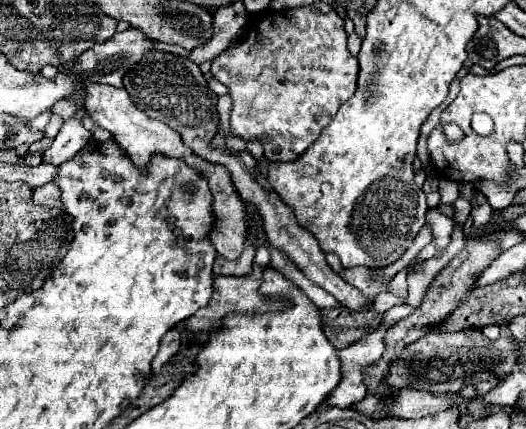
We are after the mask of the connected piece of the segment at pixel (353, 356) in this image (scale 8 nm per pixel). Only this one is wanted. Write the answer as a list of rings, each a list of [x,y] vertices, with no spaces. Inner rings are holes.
[[[401,307],[401,309],[387,309],[383,315],[381,315],[381,323],[379,323],[379,327],[373,331],[373,333],[369,333],[369,335],[365,335],[365,339],[361,339],[361,341],[357,341],[357,343],[351,343],[349,347],[345,347],[345,349],[339,349],[337,351],[337,357],[339,357],[339,361],[341,361],[341,381],[339,381],[339,385],[327,395],[327,403],[331,405],[331,407],[339,407],[339,409],[351,409],[355,403],[359,403],[359,401],[363,401],[365,399],[365,395],[367,395],[367,391],[365,391],[365,385],[361,383],[361,375],[363,375],[363,367],[365,365],[369,365],[369,363],[375,363],[379,357],[381,357],[381,353],[383,353],[383,341],[381,341],[381,337],[383,337],[383,333],[395,323],[395,321],[399,321],[399,319],[403,319],[407,313],[411,313],[413,311],[413,307]]]

